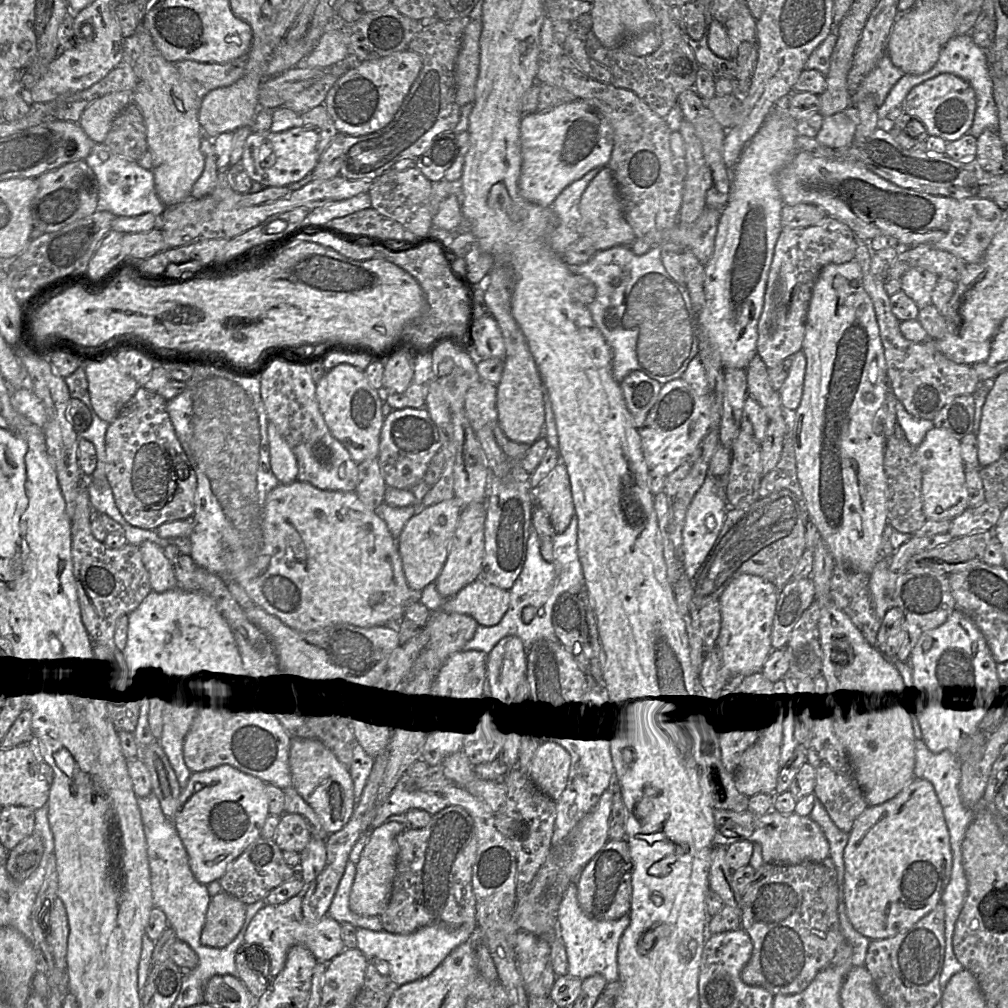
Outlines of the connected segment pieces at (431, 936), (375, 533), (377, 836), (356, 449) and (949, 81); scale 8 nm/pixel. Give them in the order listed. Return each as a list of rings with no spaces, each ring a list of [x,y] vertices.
[[[473,923],[463,924],[455,928],[442,924],[433,924],[410,934],[394,934],[384,929],[373,931],[365,928],[356,928],[355,935],[357,949],[369,960],[386,960],[390,966],[388,976],[398,985],[402,985],[431,974],[456,947],[470,938],[476,927],[473,926]]]
[[[298,480],[289,485],[279,484],[266,497],[262,524],[262,543],[259,550],[257,553],[241,550],[232,551],[231,578],[245,590],[256,606],[298,632],[318,631],[337,624],[350,624],[361,628],[385,626],[398,633],[400,621],[406,610],[408,585],[403,573],[397,541],[392,538],[385,522],[374,511],[370,510],[355,492],[320,490],[307,482]]]
[[[391,821],[369,832],[368,841],[356,864],[356,874],[349,897],[349,907],[354,913],[361,916],[379,916],[386,908],[396,874],[397,837],[403,830],[403,824]]]
[[[339,364],[326,372],[316,384],[316,399],[329,432],[346,448],[356,464],[378,458],[385,419],[382,414],[383,403],[364,371],[349,364]]]
[[[941,73],[913,87],[901,107],[903,112],[922,122],[929,135],[950,142],[969,132],[974,118],[976,97],[967,81],[951,73]]]

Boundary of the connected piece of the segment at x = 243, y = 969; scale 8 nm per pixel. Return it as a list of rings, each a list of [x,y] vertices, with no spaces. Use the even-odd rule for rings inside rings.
[[[257,944],[241,945],[235,957],[235,964],[237,978],[253,997],[260,998],[274,980],[266,950]]]

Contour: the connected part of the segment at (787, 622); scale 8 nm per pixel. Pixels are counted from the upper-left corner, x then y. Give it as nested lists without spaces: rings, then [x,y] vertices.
[[[810,577],[790,581],[779,590],[773,619],[772,650],[784,648],[805,610],[815,600],[815,589]]]

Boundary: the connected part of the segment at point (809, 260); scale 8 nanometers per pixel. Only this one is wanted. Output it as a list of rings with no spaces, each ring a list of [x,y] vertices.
[[[826,216],[820,223],[804,228],[783,228],[775,244],[764,294],[763,308],[758,320],[756,355],[767,369],[777,366],[784,359],[802,350],[805,321],[813,286],[822,268],[830,263],[841,264],[854,259],[856,235],[840,220]]]

